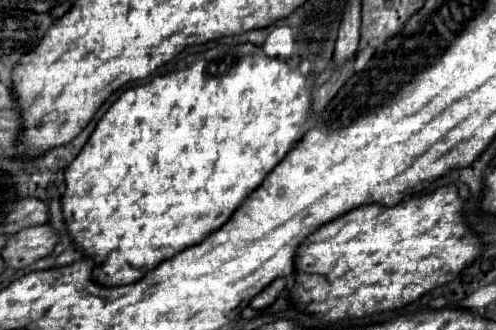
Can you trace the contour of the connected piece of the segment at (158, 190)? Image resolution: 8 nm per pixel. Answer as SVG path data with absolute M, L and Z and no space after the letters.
M238 44L238 46L216 46L202 54L192 54L178 64L174 74L154 76L150 82L128 88L100 118L96 130L80 150L80 154L68 164L64 172L66 190L62 194L62 216L66 222L66 230L76 246L86 258L94 262L92 280L100 286L122 286L132 284L142 278L144 272L156 268L162 260L182 252L188 246L198 244L202 238L218 230L234 210L246 200L246 196L262 184L262 178L278 166L278 162L290 152L290 148L302 138L302 128L310 116L310 88L306 82L310 76L302 76L298 68L292 68L294 62L282 62L278 58L268 58L260 46L254 44Z

